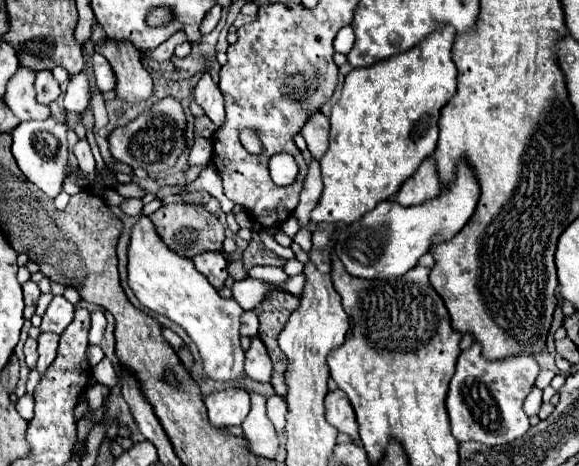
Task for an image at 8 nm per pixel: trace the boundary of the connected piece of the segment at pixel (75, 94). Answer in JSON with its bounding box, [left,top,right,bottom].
[65,71,91,113]

